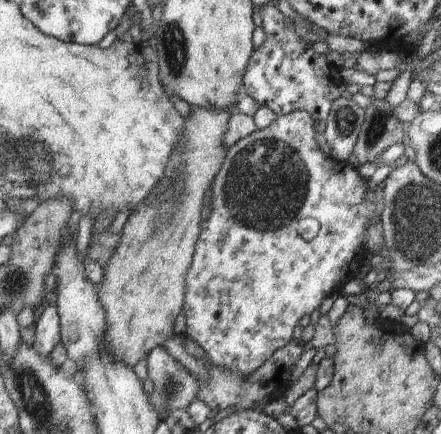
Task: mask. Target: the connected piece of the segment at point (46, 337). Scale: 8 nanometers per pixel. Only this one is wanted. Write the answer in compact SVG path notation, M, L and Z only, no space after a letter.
M55 306L44 308L35 322L33 347L42 355L50 357L54 347L61 341L60 317Z

